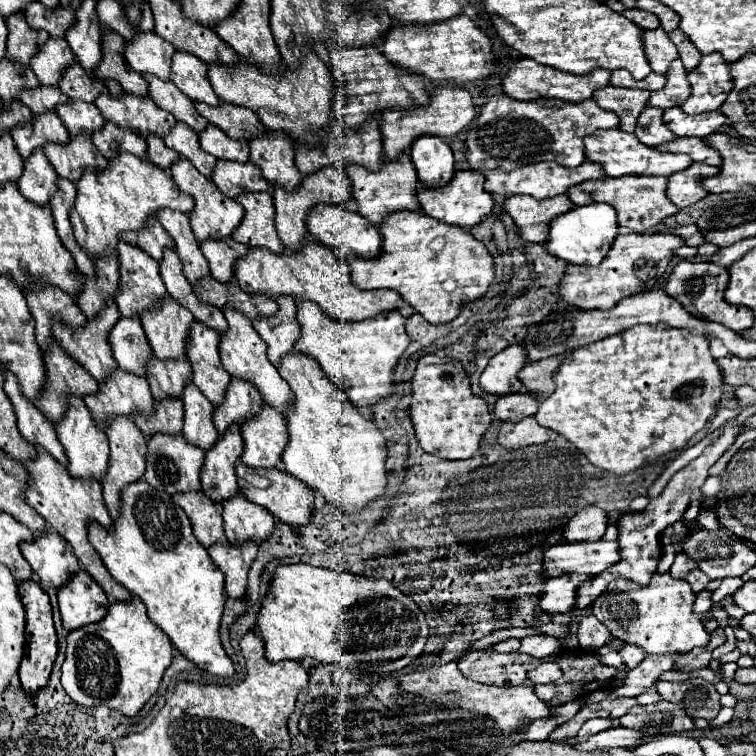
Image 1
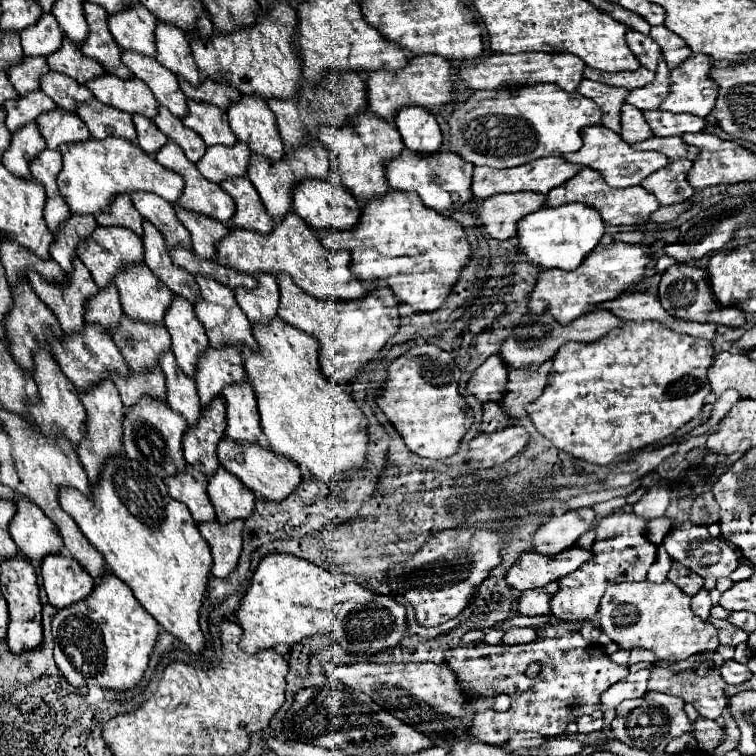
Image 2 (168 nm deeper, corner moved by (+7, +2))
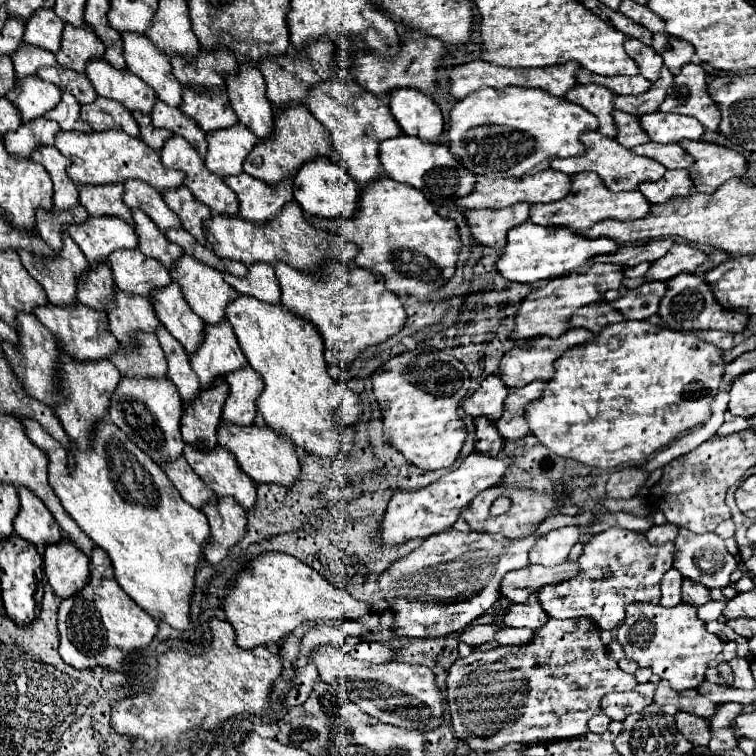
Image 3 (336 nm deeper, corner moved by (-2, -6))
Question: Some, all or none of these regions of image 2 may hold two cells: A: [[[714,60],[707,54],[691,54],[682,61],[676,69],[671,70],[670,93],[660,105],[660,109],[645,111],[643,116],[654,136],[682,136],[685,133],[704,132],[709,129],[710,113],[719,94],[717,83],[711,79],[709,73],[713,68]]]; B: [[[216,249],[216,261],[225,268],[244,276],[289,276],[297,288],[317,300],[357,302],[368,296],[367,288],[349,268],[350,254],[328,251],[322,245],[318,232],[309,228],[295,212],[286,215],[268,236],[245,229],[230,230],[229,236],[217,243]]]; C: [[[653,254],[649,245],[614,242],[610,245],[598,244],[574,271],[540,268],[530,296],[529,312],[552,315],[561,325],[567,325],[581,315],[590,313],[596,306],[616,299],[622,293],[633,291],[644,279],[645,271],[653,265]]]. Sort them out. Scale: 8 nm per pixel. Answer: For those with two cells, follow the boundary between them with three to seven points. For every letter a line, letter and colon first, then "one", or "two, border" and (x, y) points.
A: two, border (660, 109), (677, 113), (696, 114), (708, 118)
B: one
C: one

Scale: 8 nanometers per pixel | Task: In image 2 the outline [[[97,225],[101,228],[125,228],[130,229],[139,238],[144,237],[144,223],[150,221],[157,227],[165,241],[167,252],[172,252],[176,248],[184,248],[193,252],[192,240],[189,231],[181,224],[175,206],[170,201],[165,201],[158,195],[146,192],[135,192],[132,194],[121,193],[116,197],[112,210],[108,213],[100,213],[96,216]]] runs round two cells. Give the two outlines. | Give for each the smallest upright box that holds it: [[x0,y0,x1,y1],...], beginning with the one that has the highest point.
[[130,192,193,252],[96,193,145,238]]

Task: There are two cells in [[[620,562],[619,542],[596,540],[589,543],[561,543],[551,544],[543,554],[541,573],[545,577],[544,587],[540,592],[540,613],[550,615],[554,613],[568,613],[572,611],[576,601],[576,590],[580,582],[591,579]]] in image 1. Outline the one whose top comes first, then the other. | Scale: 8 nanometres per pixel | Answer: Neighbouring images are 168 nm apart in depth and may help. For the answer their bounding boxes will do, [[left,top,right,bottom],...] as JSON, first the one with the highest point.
[[541,542,620,579],[539,574,591,616]]

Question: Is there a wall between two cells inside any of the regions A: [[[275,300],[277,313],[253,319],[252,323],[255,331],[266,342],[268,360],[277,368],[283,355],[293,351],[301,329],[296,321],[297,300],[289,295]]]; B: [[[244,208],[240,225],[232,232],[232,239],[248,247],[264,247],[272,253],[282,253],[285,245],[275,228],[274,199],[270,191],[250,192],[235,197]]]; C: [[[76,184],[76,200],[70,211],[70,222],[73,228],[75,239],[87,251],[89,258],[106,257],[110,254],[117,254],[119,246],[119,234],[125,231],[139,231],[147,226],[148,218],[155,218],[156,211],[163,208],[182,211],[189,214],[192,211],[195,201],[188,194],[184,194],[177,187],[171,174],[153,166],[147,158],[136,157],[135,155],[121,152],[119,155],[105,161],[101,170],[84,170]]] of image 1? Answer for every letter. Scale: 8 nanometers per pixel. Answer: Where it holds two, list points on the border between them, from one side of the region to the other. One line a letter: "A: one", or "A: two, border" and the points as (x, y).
A: one
B: one
C: one

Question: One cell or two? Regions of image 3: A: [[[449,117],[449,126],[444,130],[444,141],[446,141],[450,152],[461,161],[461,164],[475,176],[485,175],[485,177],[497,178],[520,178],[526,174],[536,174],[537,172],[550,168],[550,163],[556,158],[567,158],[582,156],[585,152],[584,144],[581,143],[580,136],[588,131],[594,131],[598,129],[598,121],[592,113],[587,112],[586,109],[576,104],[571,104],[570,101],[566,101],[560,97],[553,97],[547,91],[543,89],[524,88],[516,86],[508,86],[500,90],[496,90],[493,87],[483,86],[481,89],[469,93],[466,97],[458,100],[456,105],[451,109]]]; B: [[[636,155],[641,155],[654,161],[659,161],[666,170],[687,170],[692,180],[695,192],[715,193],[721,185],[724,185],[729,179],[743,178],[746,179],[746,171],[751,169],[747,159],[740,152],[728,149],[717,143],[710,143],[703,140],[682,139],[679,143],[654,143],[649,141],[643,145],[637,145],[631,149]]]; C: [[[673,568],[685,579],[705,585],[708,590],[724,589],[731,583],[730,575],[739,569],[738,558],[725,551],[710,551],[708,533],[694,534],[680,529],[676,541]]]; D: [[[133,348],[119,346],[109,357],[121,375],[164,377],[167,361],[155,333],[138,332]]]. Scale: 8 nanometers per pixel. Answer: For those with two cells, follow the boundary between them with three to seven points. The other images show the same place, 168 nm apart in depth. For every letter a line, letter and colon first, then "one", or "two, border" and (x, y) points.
A: one
B: two, border (679, 143), (693, 160), (688, 169)
C: one
D: one

